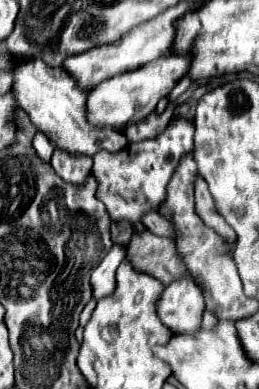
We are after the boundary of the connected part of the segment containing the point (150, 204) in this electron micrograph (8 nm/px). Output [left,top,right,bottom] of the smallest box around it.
[92,119,194,231]

